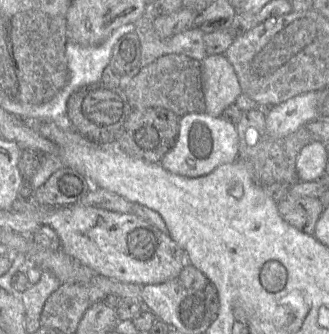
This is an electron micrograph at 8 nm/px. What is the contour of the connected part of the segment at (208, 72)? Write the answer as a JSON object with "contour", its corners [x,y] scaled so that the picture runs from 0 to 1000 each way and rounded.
{"contour":[[[681,162],[629,165],[614,183],[614,263],[626,308],[626,338],[672,350],[675,335],[717,305],[736,269],[705,192]]]}

